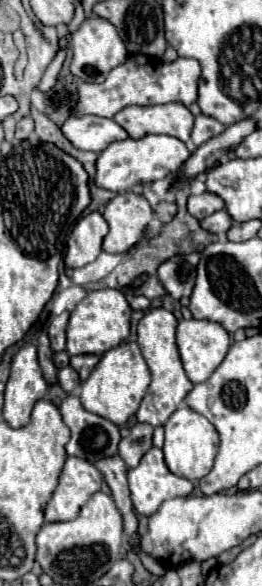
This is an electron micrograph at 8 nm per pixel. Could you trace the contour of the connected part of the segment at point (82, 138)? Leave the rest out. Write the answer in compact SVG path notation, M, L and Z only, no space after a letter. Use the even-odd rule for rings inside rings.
M67 118L67 122L61 126L61 132L65 138L79 150L91 150L95 154L103 152L111 142L127 140L127 132L109 118Z

